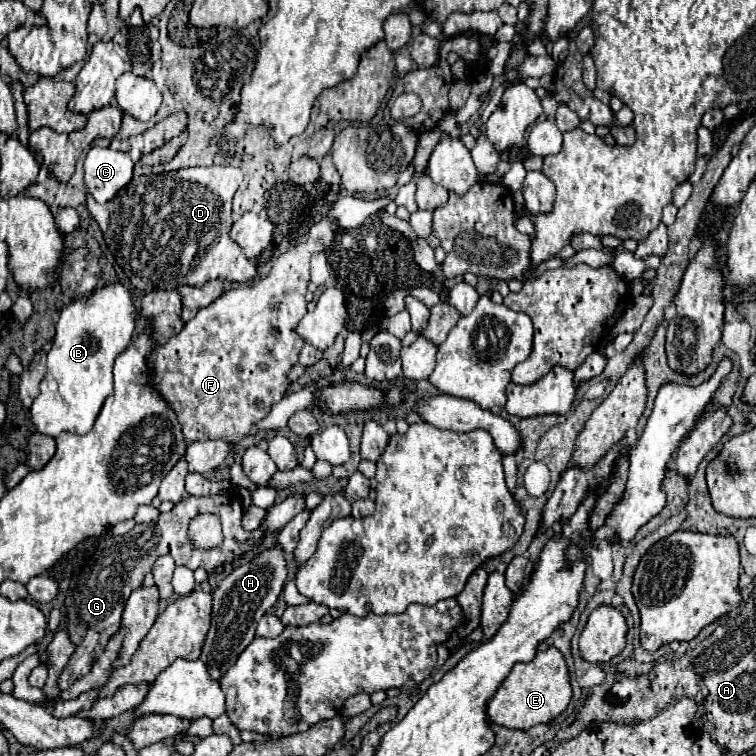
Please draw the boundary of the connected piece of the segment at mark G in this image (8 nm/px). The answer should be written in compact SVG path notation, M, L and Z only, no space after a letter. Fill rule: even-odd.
M217 493L207 497L187 495L169 513L161 513L155 527L153 523L141 523L135 525L127 535L109 537L103 543L99 543L89 563L83 567L79 577L71 581L65 593L67 631L71 641L77 645L77 651L71 655L67 667L63 669L59 677L59 687L67 689L75 679L79 679L91 669L93 661L99 657L99 653L103 653L109 637L121 627L121 615L127 597L131 595L133 589L143 585L143 577L151 571L157 557L171 553L177 565L185 565L189 569L203 567L209 575L221 575L227 569L231 569L233 563L239 561L241 557L255 553L263 543L263 531L243 529L241 519L243 519L243 505L235 495L231 497L227 493ZM201 513L213 513L223 521L225 539L215 549L197 549L187 535L189 521ZM211 569L215 569L215 573L211 573Z

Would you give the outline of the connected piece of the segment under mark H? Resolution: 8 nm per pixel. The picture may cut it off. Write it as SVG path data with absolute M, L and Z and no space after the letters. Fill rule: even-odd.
M279 547L261 549L255 557L235 565L235 569L221 579L221 583L213 591L211 629L207 633L207 641L199 657L201 661L205 661L209 673L215 679L221 679L221 675L231 665L235 665L239 653L253 641L259 619L265 615L265 611L269 611L275 605L279 593L283 591L285 579L285 557L279 551Z

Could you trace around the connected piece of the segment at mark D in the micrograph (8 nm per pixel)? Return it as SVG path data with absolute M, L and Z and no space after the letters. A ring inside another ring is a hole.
M189 167L179 171L169 171L161 175L141 175L133 177L131 183L121 189L115 199L107 203L97 203L91 193L87 193L85 207L91 217L99 223L105 243L113 253L115 261L121 265L131 285L141 291L153 289L177 289L181 285L203 287L207 281L249 281L257 277L257 266L249 261L235 241L229 239L233 225L231 199L243 181L243 173L237 167ZM129 189L143 189L141 197L129 195Z

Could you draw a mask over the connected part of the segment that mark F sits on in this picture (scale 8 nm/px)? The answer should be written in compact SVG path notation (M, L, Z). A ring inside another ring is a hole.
M327 219L315 223L307 233L309 239L283 253L265 277L251 285L225 291L219 299L203 307L191 321L187 321L179 335L153 349L149 357L153 385L175 409L177 419L183 425L183 437L187 445L193 441L219 437L237 443L249 433L257 419L269 413L273 403L283 399L289 387L287 373L297 363L297 355L303 347L303 339L295 333L295 327L307 313L305 291L309 283L309 257L317 251L325 251L337 233L341 233L341 227Z

